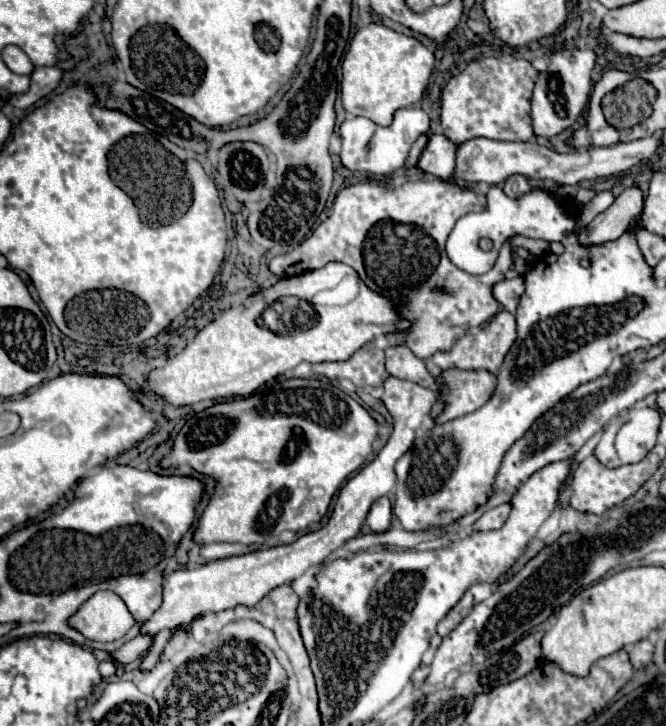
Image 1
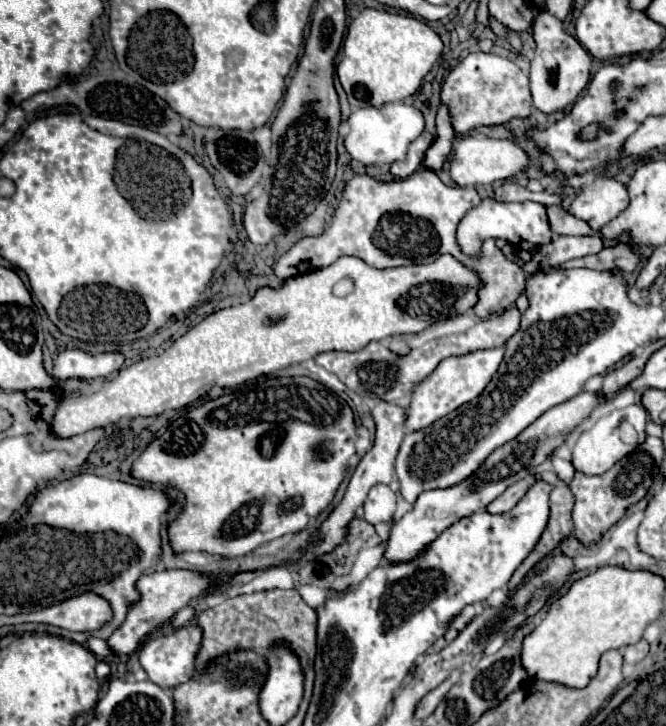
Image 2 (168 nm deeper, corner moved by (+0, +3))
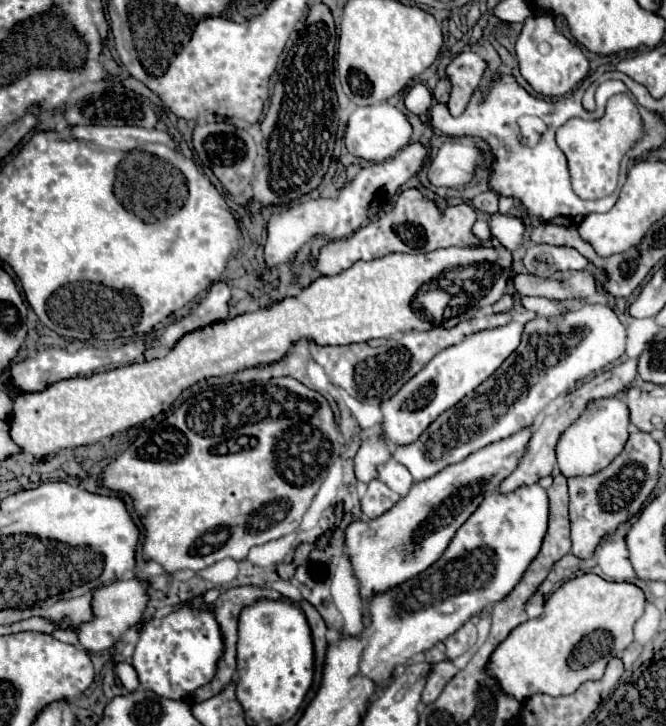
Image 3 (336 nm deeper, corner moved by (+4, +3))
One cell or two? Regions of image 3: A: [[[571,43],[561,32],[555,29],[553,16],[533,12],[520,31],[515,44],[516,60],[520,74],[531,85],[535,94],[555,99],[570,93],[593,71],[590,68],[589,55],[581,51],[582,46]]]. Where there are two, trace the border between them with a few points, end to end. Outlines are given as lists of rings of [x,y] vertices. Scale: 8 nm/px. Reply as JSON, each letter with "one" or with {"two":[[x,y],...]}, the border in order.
{"A":"one"}

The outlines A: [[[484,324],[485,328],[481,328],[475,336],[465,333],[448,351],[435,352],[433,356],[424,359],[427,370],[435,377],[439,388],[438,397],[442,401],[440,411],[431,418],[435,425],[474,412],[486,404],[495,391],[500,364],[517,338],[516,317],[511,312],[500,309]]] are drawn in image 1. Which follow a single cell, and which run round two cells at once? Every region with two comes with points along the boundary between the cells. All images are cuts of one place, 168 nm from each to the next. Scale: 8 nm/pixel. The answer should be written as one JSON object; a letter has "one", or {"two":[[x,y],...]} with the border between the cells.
{"A":{"two":[[496,374],[485,368],[459,369],[457,367],[450,367],[444,369],[435,377]]}}

